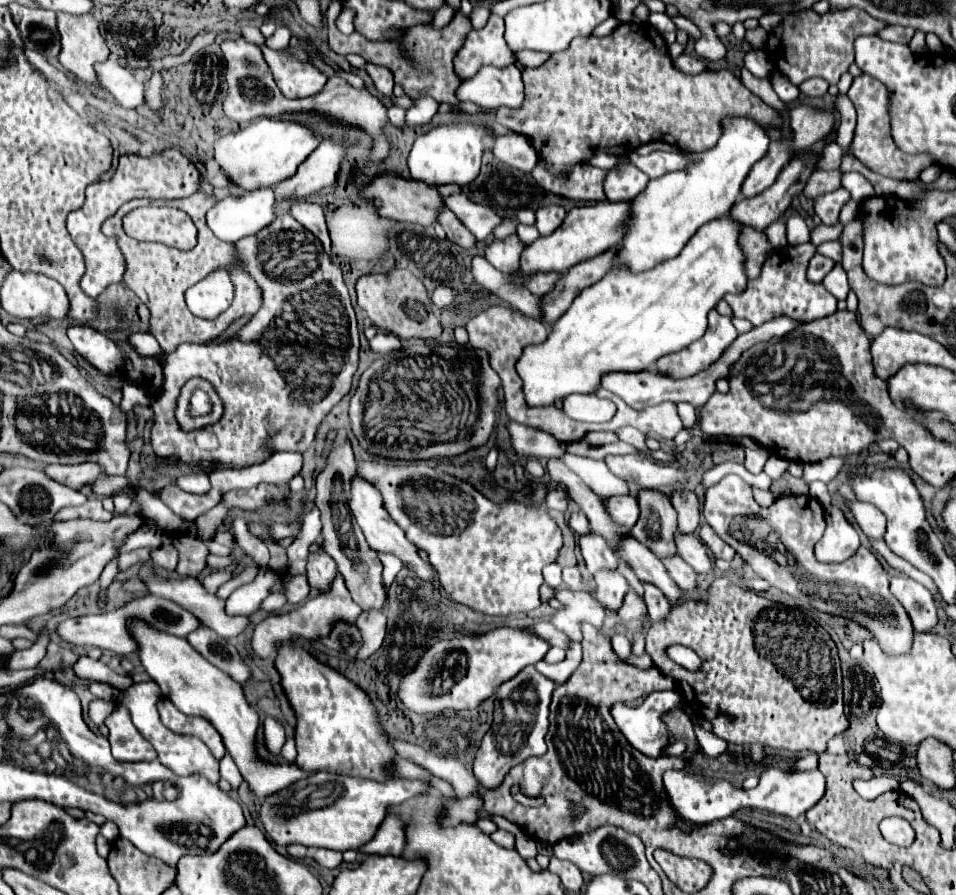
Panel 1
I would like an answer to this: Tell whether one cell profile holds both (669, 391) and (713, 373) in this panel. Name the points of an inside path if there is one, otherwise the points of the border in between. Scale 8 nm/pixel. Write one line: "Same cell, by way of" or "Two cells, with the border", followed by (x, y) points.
Same cell, by way of (689, 385)

